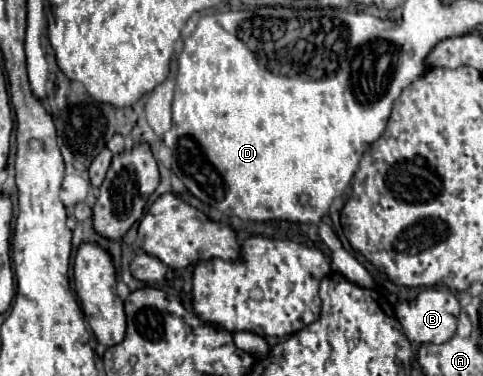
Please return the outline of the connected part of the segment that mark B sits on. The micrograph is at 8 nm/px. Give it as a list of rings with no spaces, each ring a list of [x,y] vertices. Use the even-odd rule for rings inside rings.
[[[439,288],[421,290],[415,300],[401,300],[395,306],[397,320],[401,322],[407,338],[417,344],[425,344],[425,342],[443,344],[445,340],[451,340],[451,336],[455,334],[455,328],[457,328],[459,310],[461,310],[461,306],[459,306],[457,298],[449,290],[439,290]]]

